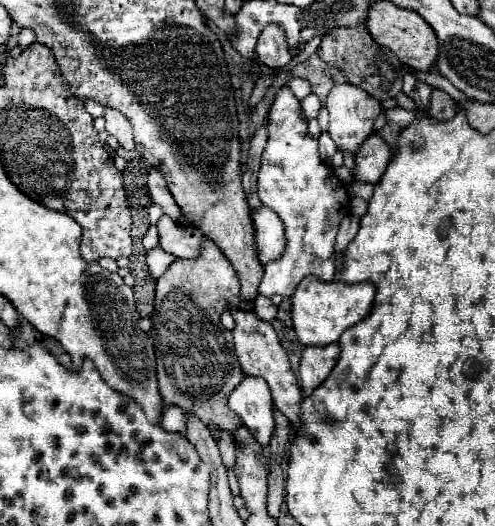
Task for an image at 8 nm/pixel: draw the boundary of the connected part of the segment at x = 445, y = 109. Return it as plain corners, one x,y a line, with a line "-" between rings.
431,89
431,103
429,111
435,119
451,119
457,111
457,103
443,91
443,89

